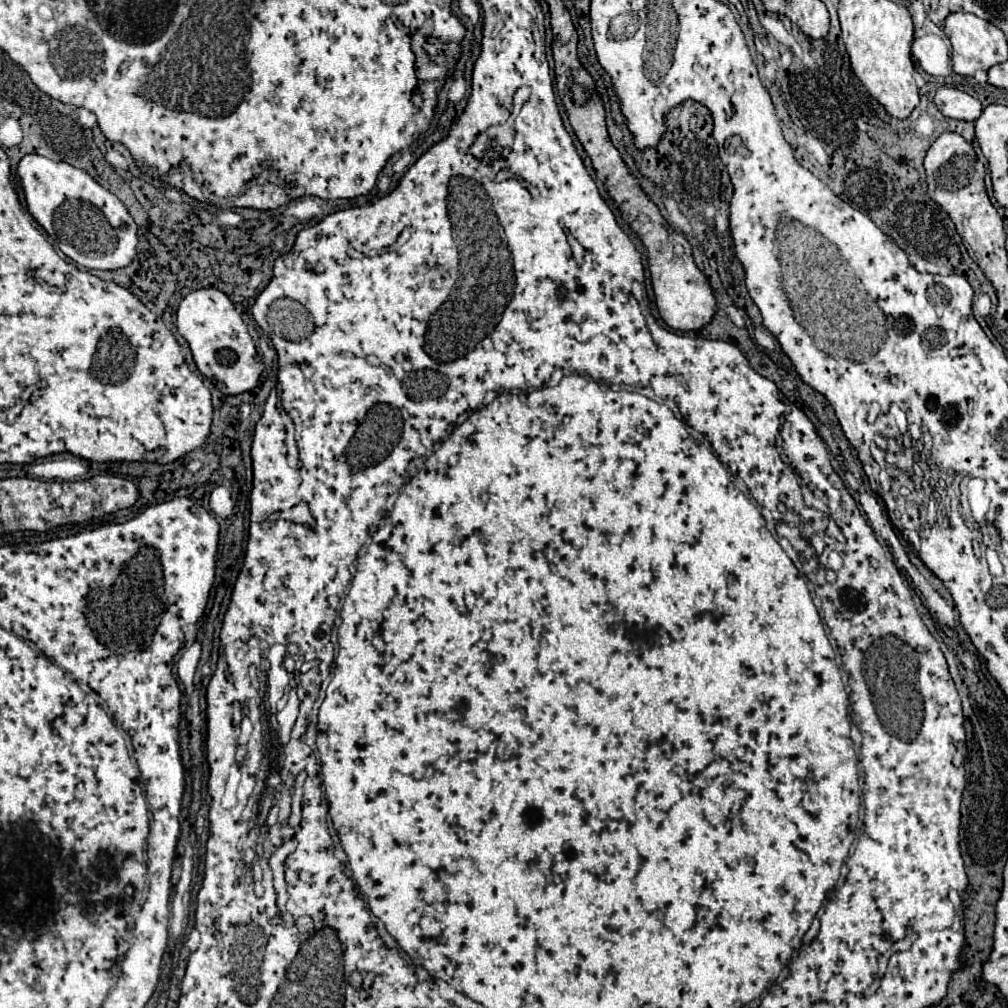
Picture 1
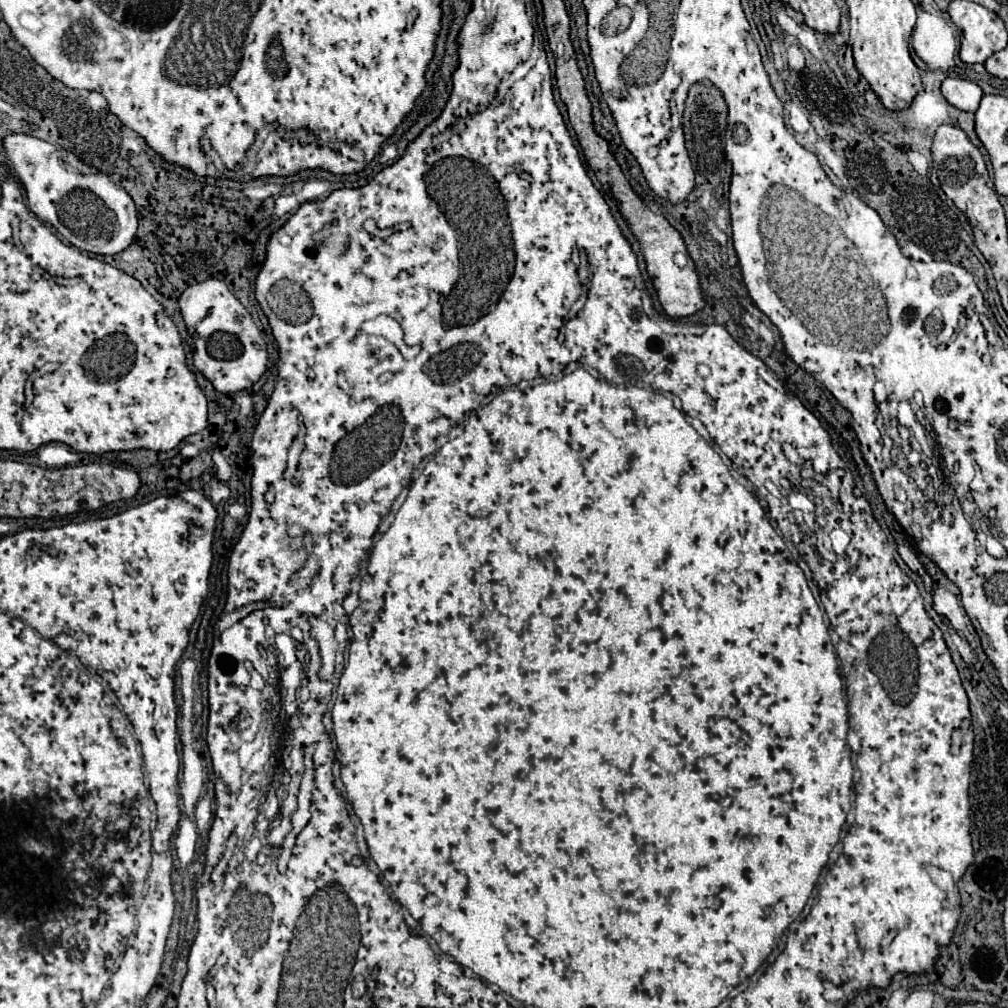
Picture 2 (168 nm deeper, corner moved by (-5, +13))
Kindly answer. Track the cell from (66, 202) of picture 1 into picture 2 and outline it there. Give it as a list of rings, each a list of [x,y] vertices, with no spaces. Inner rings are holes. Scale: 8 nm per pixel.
[[[25,133],[5,135],[3,147],[25,187],[29,209],[41,221],[51,223],[71,245],[95,255],[115,255],[131,245],[137,233],[135,203],[105,173],[85,165],[69,151]]]

